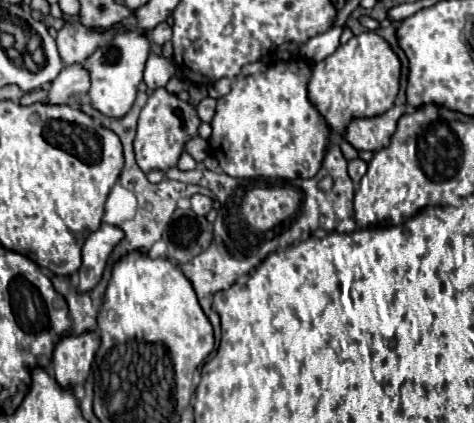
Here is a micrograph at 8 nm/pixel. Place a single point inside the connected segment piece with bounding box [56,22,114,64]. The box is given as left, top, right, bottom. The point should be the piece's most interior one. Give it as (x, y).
(74, 41)

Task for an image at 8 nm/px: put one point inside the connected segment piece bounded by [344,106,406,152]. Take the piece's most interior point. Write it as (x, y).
(372, 133)

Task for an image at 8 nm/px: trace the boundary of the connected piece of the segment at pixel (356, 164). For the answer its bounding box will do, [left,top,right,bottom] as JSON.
[348,158,366,186]

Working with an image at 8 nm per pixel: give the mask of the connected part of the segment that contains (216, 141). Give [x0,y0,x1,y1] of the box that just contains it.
[208,58,332,180]

